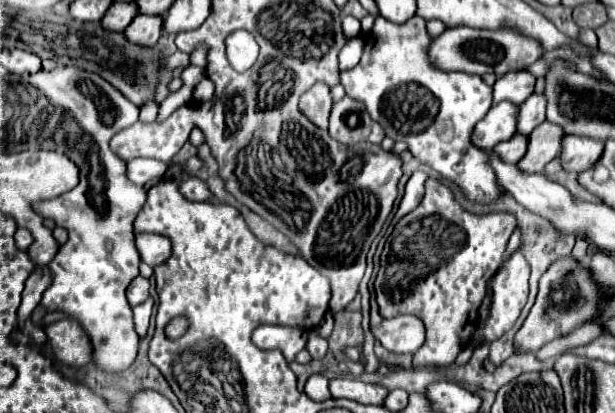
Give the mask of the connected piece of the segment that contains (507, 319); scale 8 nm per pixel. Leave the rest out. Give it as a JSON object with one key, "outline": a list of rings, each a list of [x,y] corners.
{"outline":[[[513,253],[499,267],[499,271],[489,279],[489,287],[491,287],[489,315],[487,315],[485,321],[479,321],[479,327],[473,333],[473,341],[469,341],[471,349],[475,347],[475,343],[491,343],[491,341],[499,339],[503,333],[507,333],[515,325],[515,321],[517,321],[523,305],[527,303],[527,293],[529,293],[527,281],[529,281],[529,263],[525,261],[525,257],[521,253]]]}

